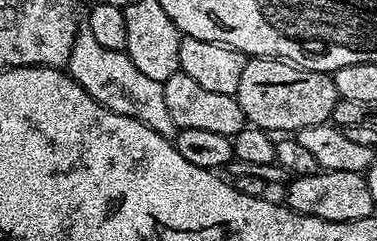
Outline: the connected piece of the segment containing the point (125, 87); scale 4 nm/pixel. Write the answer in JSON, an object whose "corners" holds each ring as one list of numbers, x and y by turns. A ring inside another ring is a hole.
{"corners":[[87,28,77,31,77,39,67,63,67,73,96,102,111,108,111,112,119,112,119,116,131,116,147,124,147,128,159,132,159,136,176,139,179,128,171,120,171,112,167,112,167,99,163,97,161,83,143,76,143,72,131,64,124,50,103,48,103,44,96,42,95,36,91,36]]}

